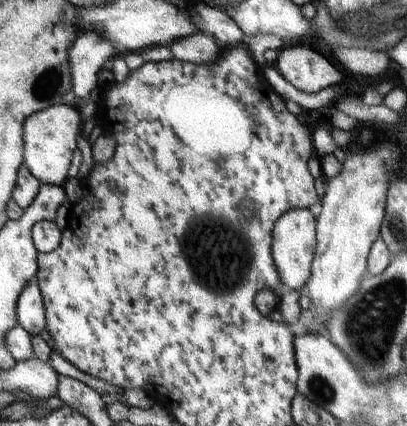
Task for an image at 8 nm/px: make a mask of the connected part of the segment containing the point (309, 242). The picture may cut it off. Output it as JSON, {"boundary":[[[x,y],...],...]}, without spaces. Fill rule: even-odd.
{"boundary":[[[291,209],[275,222],[272,232],[271,254],[286,290],[304,291],[311,278],[311,265],[316,247],[316,218],[309,209]]]}

